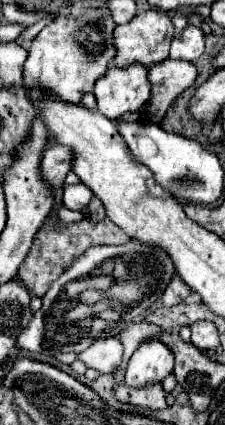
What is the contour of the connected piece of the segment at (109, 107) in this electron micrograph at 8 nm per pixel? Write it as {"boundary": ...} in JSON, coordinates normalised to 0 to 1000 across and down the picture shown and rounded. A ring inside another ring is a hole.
{"boundary":[[[489,158],[480,176],[418,200],[436,261],[498,285],[551,266],[613,266],[658,238],[667,205],[649,176],[649,158],[569,158],[569,167]]]}

